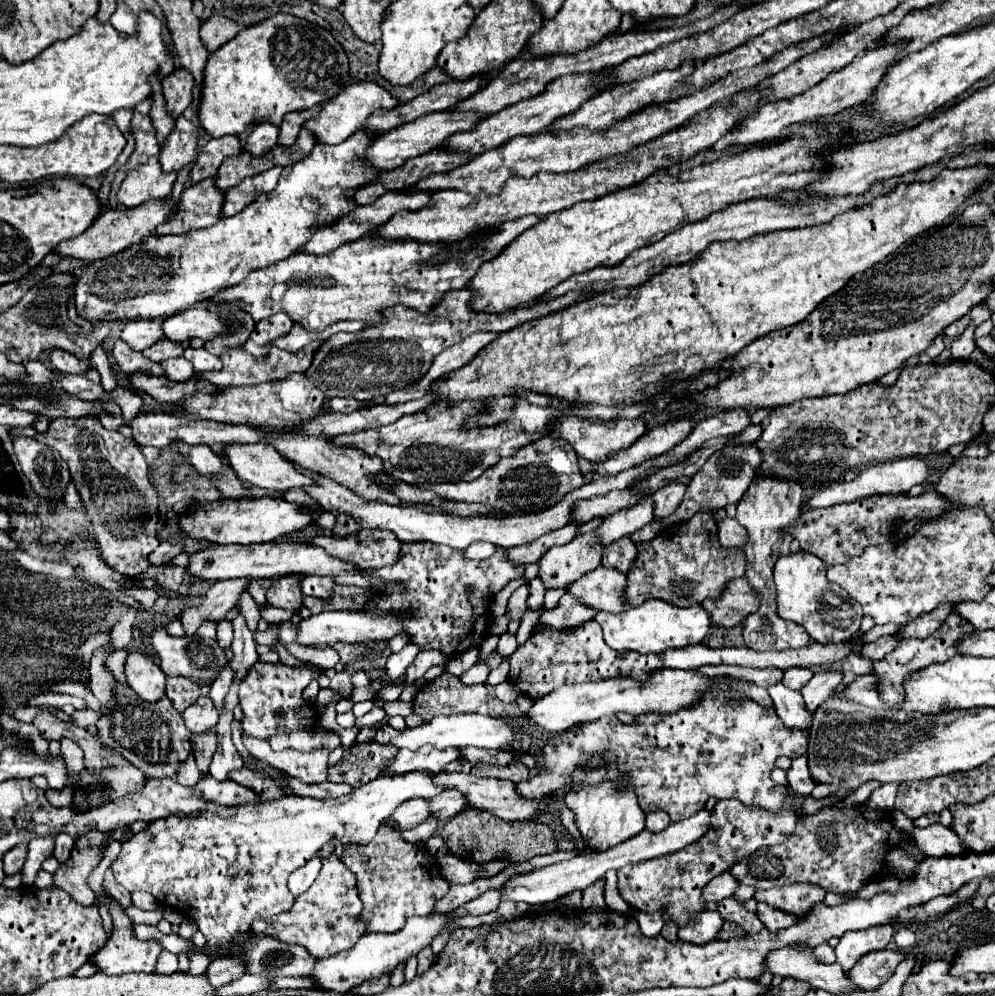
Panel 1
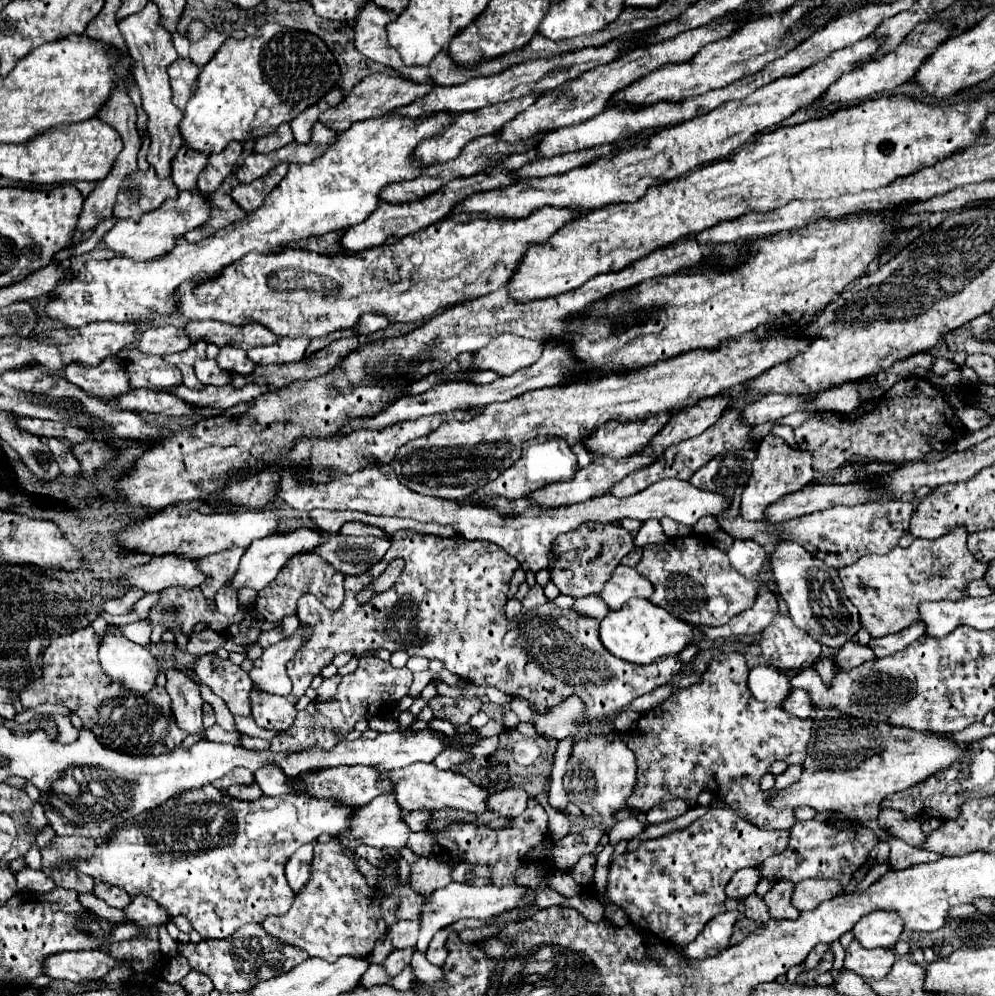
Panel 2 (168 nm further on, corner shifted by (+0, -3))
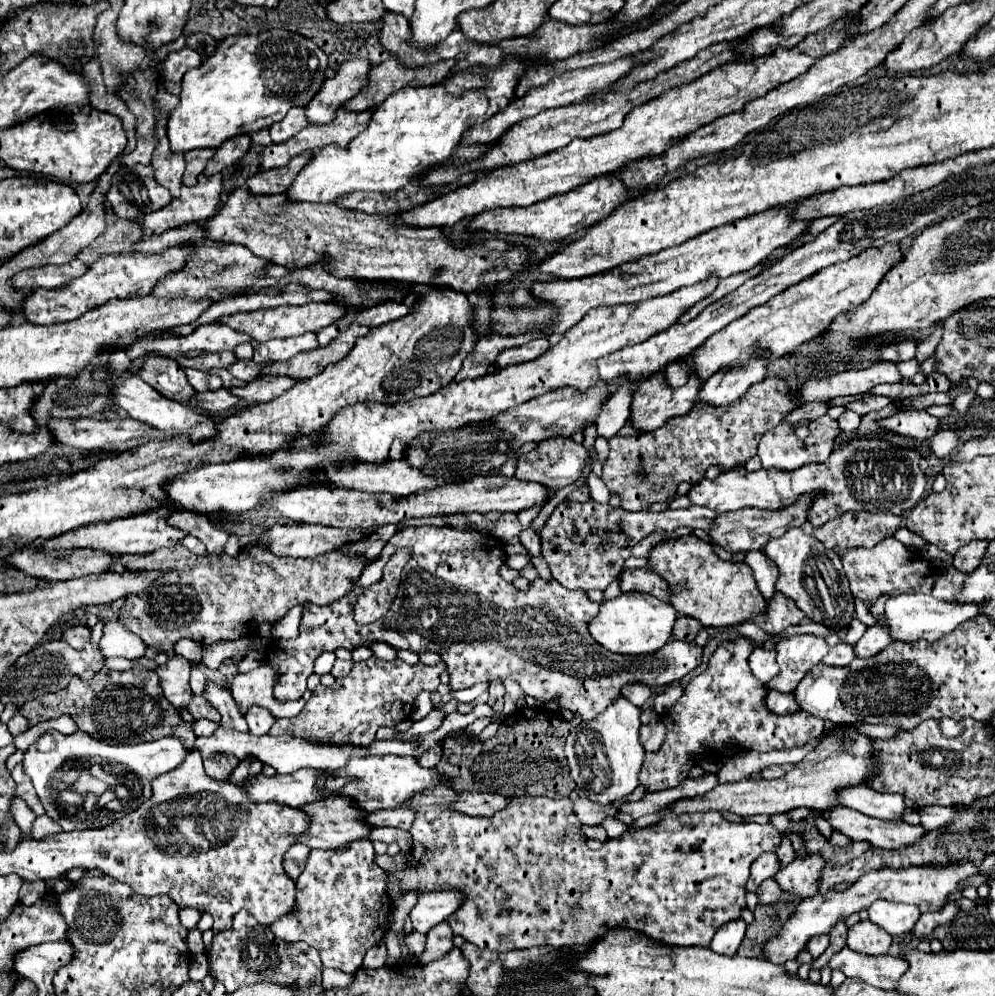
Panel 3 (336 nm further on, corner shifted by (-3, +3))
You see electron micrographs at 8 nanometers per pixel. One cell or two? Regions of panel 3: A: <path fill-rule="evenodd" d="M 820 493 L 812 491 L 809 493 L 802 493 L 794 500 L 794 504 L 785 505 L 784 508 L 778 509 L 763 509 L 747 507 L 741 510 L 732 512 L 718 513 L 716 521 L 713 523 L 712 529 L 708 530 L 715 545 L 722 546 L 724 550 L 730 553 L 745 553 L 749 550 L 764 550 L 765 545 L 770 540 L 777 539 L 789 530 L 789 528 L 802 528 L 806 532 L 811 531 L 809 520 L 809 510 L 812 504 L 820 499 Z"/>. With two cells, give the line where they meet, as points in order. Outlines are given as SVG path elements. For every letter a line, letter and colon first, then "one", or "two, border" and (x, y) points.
A: one

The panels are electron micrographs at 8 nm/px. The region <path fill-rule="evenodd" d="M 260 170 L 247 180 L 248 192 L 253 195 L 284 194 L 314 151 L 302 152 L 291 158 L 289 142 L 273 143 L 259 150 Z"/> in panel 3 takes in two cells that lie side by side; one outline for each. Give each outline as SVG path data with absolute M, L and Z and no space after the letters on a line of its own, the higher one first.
M289 142L273 143L270 146L264 146L259 150L261 157L260 169L272 170L279 168L280 165L287 164L291 158L289 154Z
M314 151L302 152L289 159L289 162L272 170L260 169L247 180L248 192L253 195L284 194L306 161L313 157Z

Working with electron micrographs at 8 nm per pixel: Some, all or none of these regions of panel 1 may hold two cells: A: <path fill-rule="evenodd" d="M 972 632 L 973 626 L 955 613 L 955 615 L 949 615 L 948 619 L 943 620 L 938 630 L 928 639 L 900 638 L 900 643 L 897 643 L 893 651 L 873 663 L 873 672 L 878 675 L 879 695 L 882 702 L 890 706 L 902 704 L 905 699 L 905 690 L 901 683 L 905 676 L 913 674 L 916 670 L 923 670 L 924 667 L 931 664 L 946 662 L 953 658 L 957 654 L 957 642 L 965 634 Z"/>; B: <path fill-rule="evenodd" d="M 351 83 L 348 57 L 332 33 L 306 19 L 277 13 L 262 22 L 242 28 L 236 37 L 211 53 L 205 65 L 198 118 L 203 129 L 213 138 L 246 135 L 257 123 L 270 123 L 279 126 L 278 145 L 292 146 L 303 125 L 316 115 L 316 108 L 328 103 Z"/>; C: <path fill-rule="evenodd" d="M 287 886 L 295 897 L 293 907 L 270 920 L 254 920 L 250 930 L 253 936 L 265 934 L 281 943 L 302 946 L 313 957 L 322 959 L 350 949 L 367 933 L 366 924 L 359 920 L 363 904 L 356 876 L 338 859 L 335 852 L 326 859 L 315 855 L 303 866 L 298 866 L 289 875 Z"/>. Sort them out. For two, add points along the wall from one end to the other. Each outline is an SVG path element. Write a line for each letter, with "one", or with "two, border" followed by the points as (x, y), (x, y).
A: one
B: two, border (315, 109), (311, 107), (309, 109), (291, 111), (281, 120), (279, 125)
C: two, border (321, 859), (315, 879), (306, 890), (295, 898)

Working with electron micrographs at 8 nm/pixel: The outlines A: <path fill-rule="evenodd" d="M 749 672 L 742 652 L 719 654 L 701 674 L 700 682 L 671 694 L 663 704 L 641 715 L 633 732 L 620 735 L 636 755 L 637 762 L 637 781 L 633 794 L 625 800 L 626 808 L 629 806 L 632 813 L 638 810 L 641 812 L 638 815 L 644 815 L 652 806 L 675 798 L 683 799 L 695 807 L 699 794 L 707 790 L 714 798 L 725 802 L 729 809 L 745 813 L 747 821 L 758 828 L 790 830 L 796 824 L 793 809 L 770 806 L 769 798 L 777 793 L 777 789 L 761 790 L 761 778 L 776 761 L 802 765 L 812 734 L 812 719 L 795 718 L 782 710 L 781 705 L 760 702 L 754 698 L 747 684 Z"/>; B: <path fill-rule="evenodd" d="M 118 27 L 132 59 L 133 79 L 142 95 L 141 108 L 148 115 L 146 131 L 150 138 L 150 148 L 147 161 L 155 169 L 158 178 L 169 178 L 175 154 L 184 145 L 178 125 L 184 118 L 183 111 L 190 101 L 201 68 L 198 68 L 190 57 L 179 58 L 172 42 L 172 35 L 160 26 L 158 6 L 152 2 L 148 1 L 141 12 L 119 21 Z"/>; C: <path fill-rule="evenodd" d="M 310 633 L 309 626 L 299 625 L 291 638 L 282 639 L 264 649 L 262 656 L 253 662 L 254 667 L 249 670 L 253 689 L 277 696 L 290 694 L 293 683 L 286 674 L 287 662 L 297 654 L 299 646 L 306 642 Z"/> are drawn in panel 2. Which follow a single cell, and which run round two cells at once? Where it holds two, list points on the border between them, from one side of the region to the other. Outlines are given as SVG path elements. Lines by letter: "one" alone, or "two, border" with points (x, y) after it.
A: one
B: two, border (178, 56), (166, 69), (166, 73), (170, 82), (170, 99), (177, 107), (183, 110)
C: one

